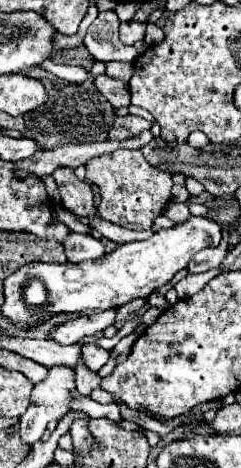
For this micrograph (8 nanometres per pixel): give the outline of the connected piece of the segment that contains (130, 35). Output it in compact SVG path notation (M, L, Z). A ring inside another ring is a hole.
M130 20L130 22L122 22L120 24L120 40L126 42L126 44L134 44L134 42L144 40L144 32L146 32L146 24L144 22Z

